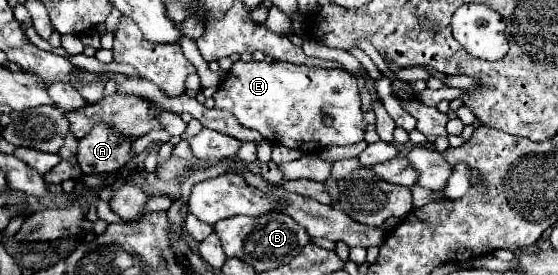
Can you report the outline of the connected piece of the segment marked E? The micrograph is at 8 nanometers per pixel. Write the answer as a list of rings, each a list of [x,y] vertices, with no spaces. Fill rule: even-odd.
[[[238,60],[230,72],[224,74],[220,90],[214,94],[216,108],[230,110],[242,126],[258,130],[272,144],[282,144],[288,148],[300,148],[306,152],[319,152],[331,146],[346,146],[364,140],[364,114],[360,110],[360,92],[356,88],[356,78],[344,70],[298,66],[290,62],[242,62]],[[324,116],[332,118],[332,124],[324,124]]]

